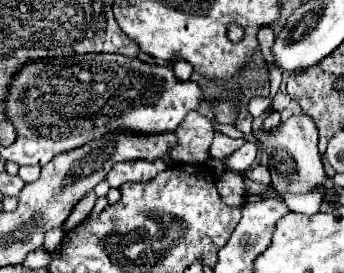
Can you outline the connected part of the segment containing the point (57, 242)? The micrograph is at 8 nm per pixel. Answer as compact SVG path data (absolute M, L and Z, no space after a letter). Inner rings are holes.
M57 228L57 230L53 230L53 232L49 232L45 236L45 244L43 246L49 252L61 252L63 250L63 238L65 238L65 232L61 228Z

